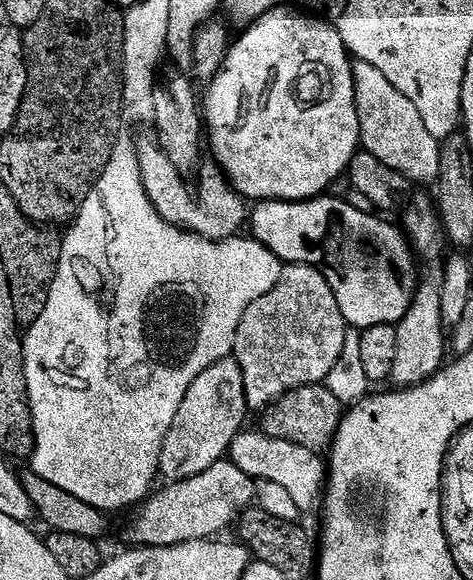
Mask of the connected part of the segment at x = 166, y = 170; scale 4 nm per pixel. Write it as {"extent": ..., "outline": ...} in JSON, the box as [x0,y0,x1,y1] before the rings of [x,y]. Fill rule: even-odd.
{"extent":[137,137,248,242],"outline":[[[150,137],[138,139],[137,153],[143,167],[143,187],[150,196],[151,203],[159,210],[160,216],[167,219],[180,230],[186,230],[189,234],[197,234],[201,238],[208,238],[210,242],[223,242],[227,238],[236,237],[239,230],[248,225],[248,203],[236,194],[227,175],[219,169],[218,165],[204,165],[199,178],[199,198],[186,186],[184,175],[169,164],[169,156],[161,149],[158,142]],[[207,166],[207,167],[206,167]],[[203,174],[203,175],[202,175]]]}

